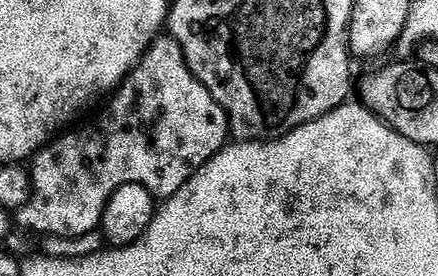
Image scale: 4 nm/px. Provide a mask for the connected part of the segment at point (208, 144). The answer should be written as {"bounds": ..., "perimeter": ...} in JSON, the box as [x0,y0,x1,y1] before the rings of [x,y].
{"bounds":[17,35,229,237],"perimeter":[[[170,35],[156,36],[155,41],[147,49],[147,54],[135,64],[134,71],[121,82],[118,89],[110,94],[109,100],[111,102],[100,111],[99,118],[96,121],[89,122],[80,133],[64,132],[62,135],[56,136],[50,145],[46,145],[44,149],[39,150],[34,157],[30,158],[31,200],[26,206],[18,210],[17,217],[19,217],[21,224],[28,225],[33,232],[52,233],[55,237],[83,237],[86,233],[93,232],[94,229],[96,232],[103,220],[107,200],[111,198],[113,191],[117,191],[117,187],[140,185],[149,190],[157,199],[174,197],[175,193],[181,191],[185,187],[185,183],[191,180],[192,175],[198,173],[200,167],[207,165],[209,159],[216,157],[228,144],[229,126],[225,111],[219,106],[217,99],[213,99],[213,95],[209,95],[209,91],[195,78],[193,71],[187,66],[187,60],[181,51],[181,47]]]}

